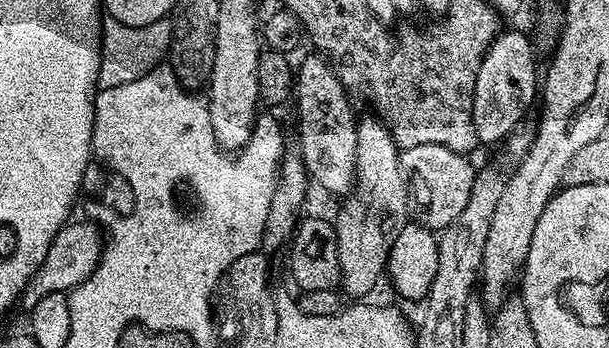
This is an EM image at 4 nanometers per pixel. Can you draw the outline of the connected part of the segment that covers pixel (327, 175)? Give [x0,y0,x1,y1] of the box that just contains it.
[295,52,358,196]

